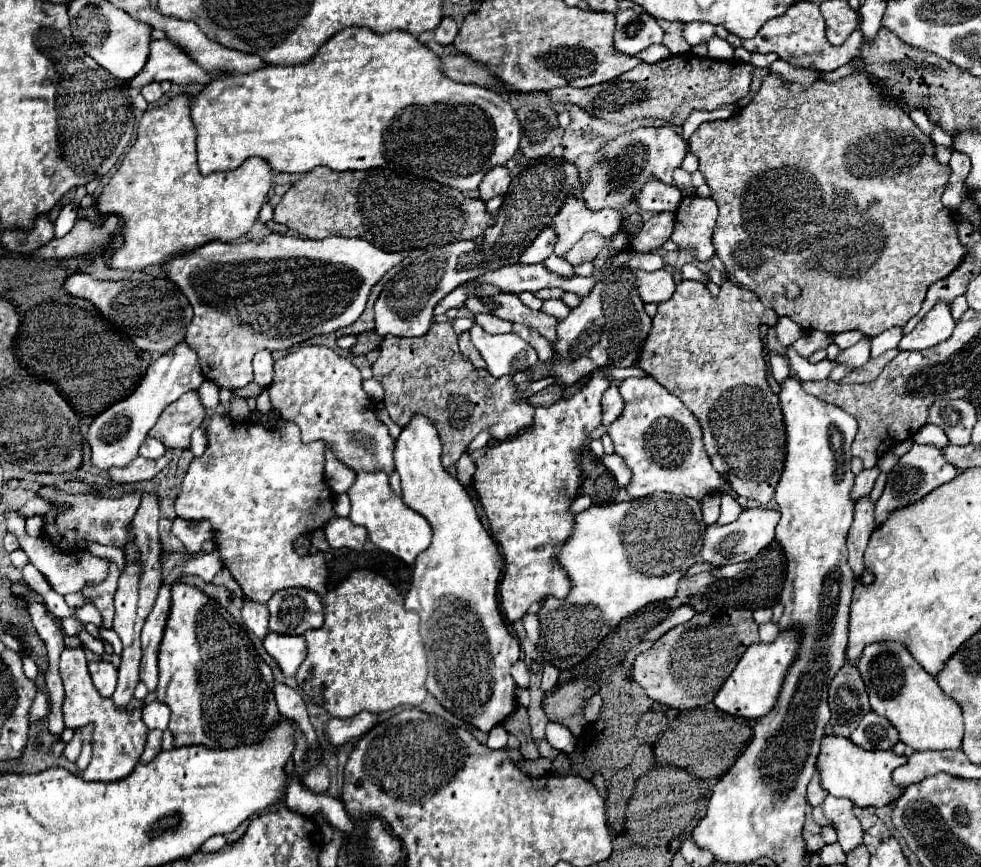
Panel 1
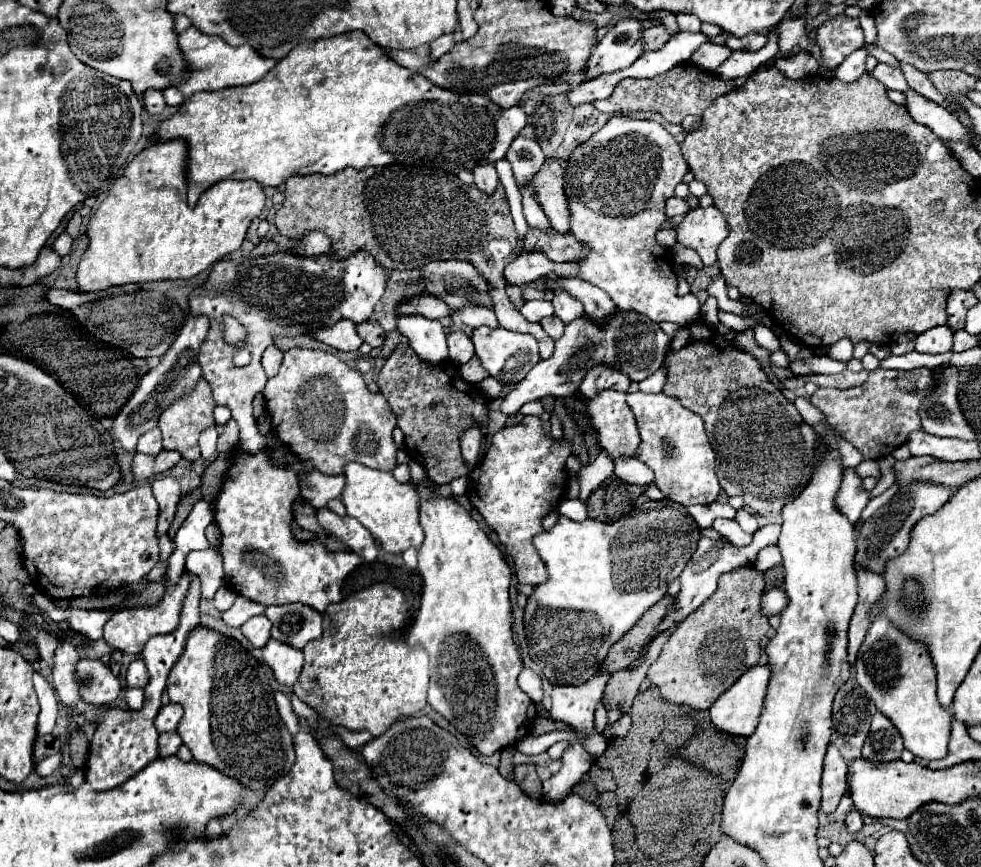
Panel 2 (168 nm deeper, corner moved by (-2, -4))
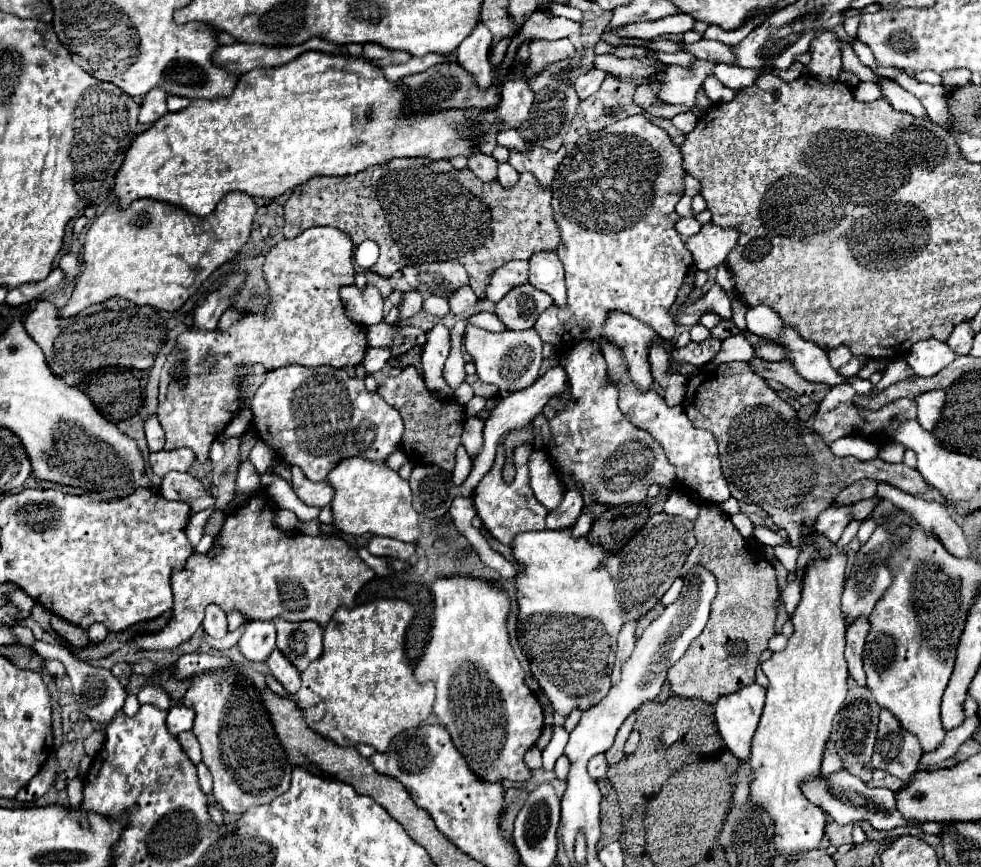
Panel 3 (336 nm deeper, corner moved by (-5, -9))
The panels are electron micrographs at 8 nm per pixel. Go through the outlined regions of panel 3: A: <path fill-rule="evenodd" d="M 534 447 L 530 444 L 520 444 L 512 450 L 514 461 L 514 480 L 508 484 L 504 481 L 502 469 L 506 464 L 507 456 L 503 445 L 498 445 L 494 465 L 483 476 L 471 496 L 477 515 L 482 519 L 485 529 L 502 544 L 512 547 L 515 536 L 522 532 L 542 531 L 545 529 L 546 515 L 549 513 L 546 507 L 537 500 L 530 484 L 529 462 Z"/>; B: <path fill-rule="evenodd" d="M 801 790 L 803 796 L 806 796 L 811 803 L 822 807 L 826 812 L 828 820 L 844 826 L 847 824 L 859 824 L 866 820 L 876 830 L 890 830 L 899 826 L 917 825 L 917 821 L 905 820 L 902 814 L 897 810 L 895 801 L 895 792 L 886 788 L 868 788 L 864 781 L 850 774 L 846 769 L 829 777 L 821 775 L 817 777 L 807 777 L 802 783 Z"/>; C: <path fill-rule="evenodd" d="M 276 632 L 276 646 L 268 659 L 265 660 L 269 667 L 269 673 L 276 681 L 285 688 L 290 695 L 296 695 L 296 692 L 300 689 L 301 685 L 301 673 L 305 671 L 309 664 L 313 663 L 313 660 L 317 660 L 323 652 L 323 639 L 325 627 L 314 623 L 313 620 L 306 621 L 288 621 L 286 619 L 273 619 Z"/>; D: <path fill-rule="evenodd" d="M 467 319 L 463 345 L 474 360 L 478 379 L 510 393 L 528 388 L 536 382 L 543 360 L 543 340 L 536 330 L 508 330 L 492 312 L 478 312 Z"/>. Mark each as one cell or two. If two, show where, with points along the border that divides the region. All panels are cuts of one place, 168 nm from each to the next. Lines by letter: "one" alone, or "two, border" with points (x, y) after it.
A: one
B: one
C: two, border (277, 648), (289, 661), (300, 673)
D: two, border (466, 327), (473, 325), (496, 332), (506, 329)

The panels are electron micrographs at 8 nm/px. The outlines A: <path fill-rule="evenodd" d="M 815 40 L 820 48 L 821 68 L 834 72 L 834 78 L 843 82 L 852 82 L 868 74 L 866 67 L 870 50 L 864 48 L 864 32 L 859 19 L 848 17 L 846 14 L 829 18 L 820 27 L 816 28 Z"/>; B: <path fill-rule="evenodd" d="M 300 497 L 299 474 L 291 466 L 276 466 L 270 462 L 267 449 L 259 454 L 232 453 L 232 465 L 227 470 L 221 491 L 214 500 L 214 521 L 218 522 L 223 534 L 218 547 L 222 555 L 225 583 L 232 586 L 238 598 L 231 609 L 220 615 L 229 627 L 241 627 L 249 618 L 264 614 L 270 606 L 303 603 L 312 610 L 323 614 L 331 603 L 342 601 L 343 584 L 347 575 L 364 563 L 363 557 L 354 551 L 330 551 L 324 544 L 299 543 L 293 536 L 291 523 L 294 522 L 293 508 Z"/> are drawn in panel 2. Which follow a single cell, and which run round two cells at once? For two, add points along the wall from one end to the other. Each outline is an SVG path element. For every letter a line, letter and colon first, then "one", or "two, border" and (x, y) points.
A: two, border (863, 48), (854, 50), (833, 71)
B: two, border (238, 596), (241, 595), (254, 602), (259, 602), (265, 608)

